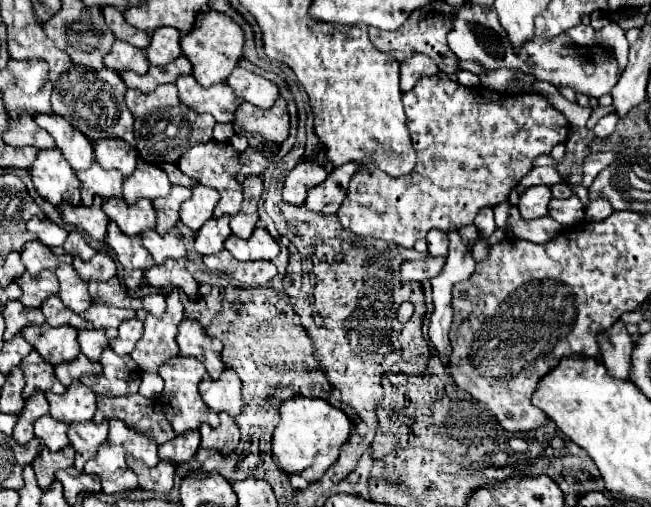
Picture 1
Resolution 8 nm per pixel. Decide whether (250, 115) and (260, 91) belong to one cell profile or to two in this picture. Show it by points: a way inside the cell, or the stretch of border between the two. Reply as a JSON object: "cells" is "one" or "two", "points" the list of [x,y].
{"cells":"two","points":[[244,101],[251,102],[252,105],[258,106],[262,109],[269,109],[273,107],[275,100],[277,100],[277,98],[279,98],[280,96]]}

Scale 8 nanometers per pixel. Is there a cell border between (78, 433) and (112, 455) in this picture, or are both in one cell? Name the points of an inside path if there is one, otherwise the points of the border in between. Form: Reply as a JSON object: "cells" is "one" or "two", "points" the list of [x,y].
{"cells":"two","points":[[84,471],[84,465],[89,460],[91,460],[91,458],[95,458],[96,453],[99,451],[100,445],[103,445],[104,441],[107,441]]}

